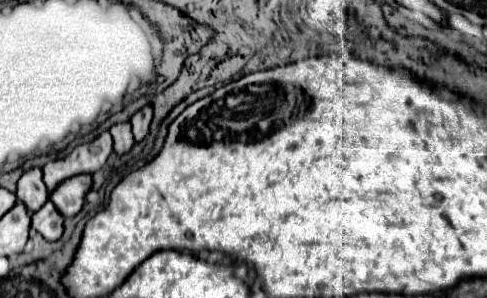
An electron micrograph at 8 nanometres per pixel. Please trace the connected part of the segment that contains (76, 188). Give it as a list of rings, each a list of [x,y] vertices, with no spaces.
[[[79,174],[69,178],[67,182],[61,182],[61,186],[57,186],[53,194],[49,194],[49,200],[57,206],[57,210],[63,216],[75,216],[81,210],[89,188],[91,188],[91,176]]]

